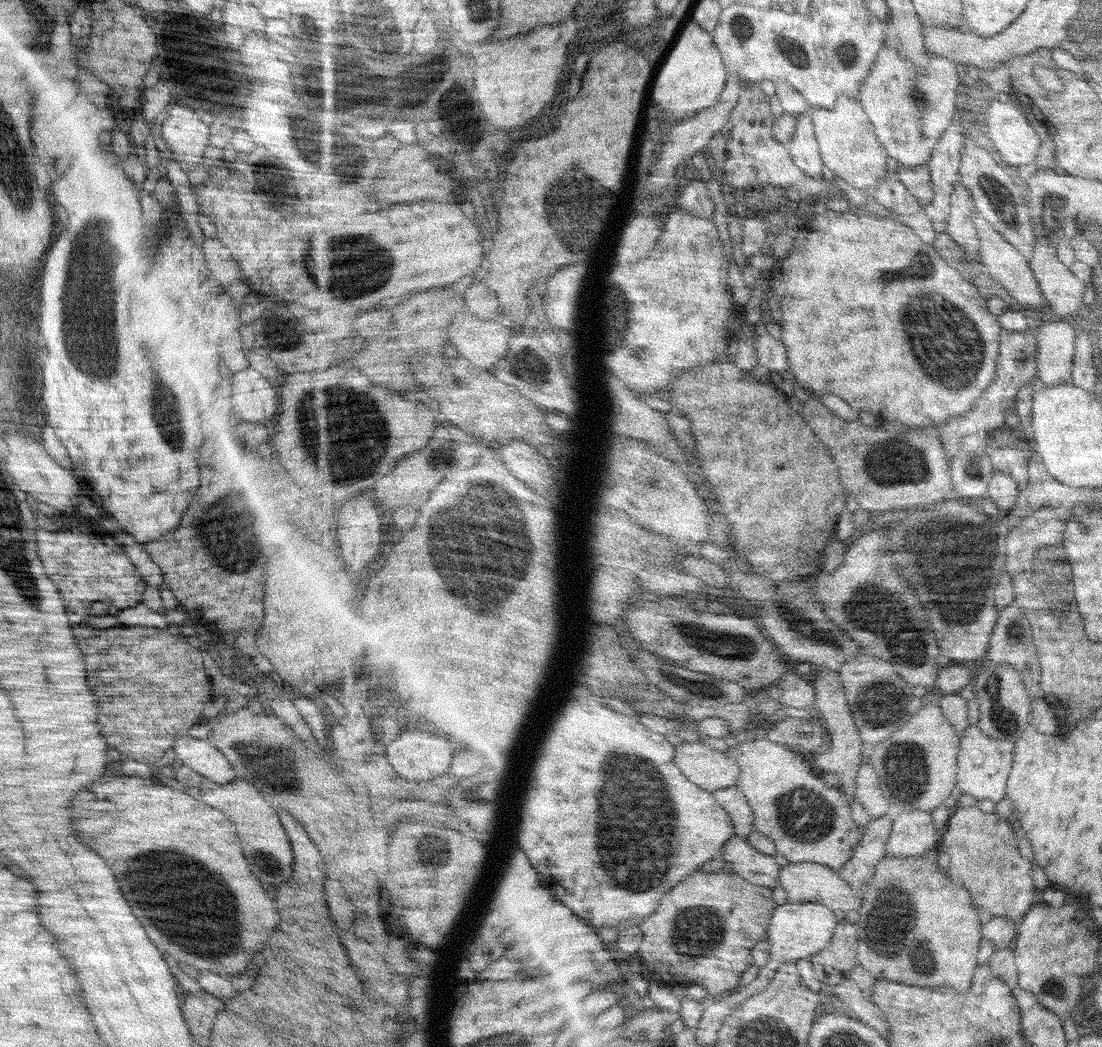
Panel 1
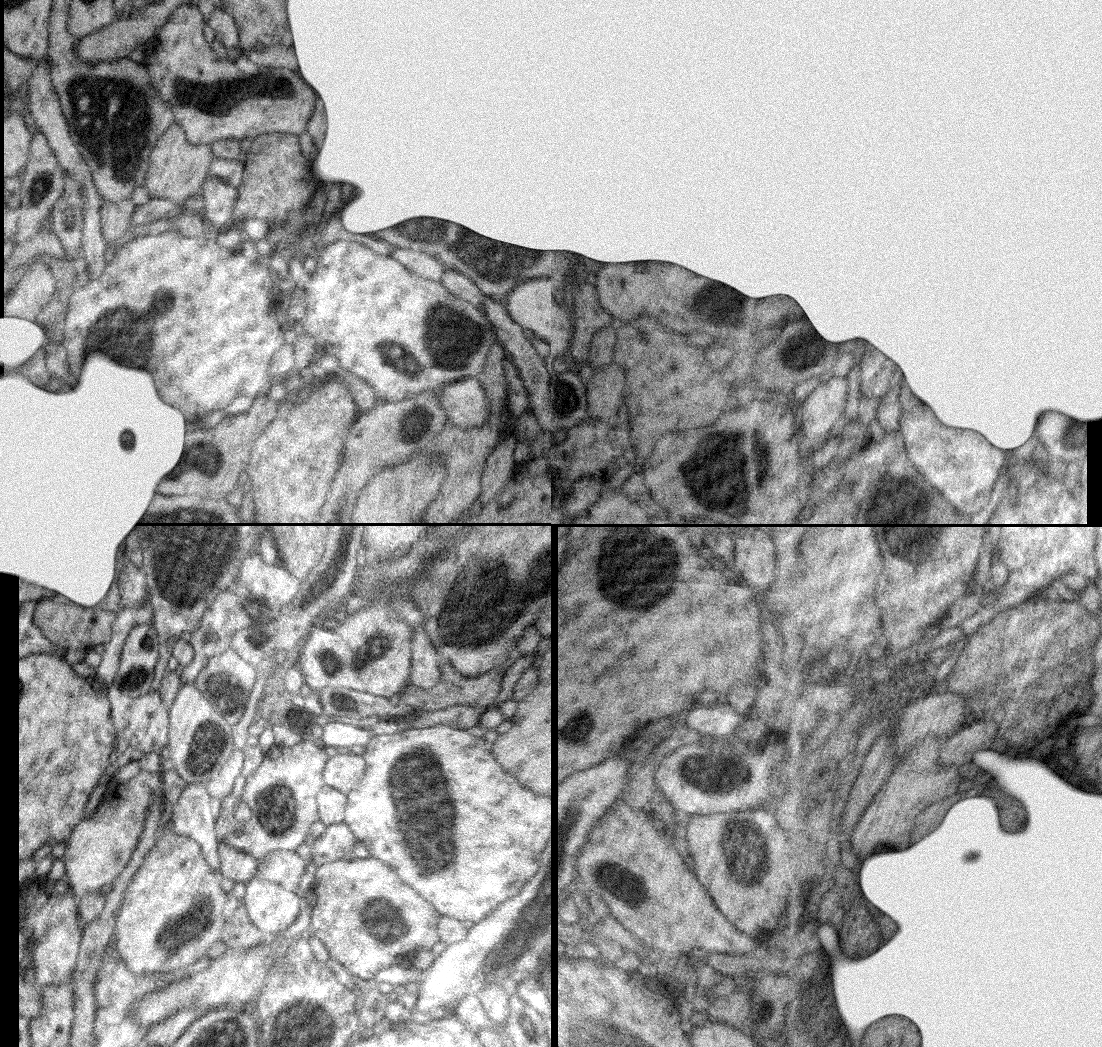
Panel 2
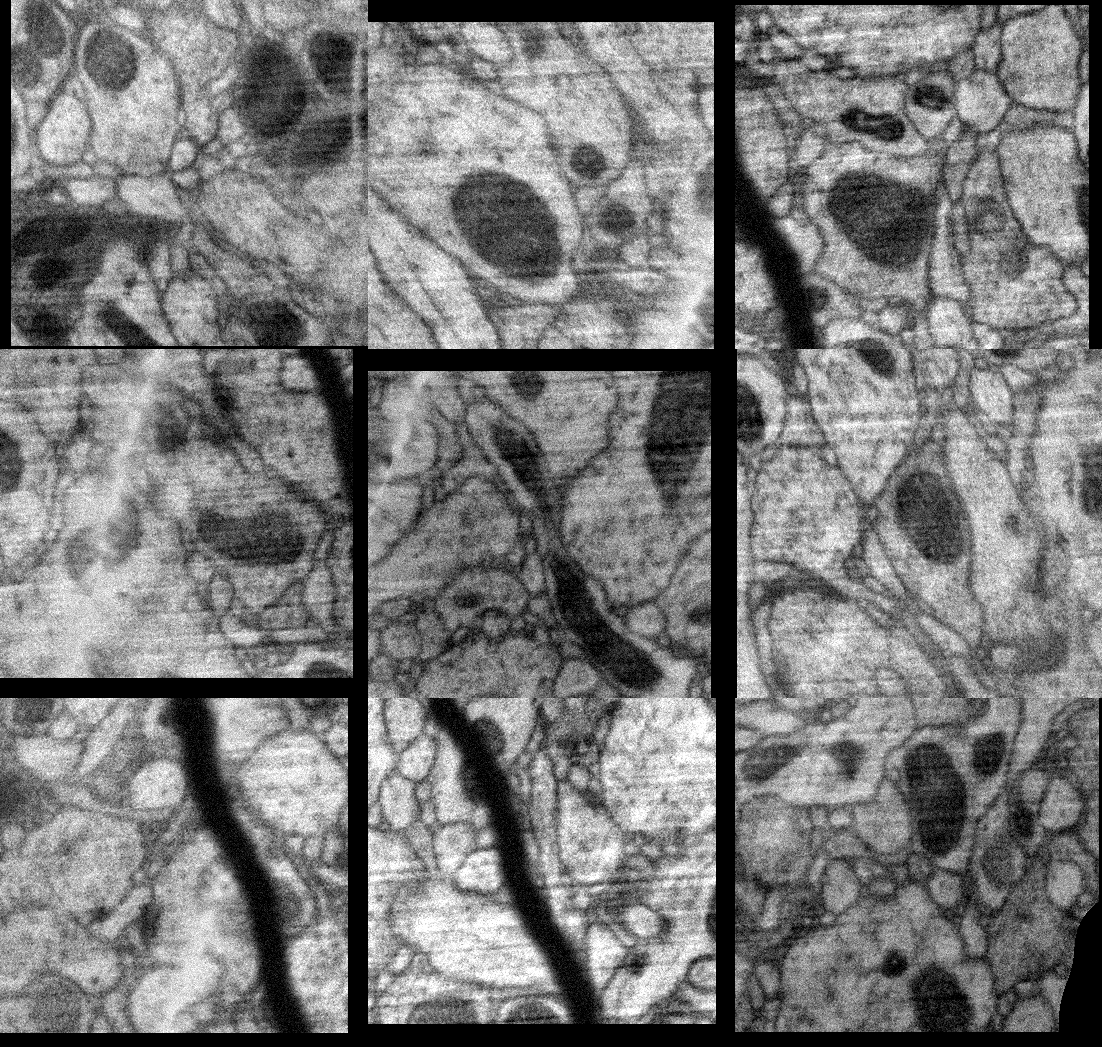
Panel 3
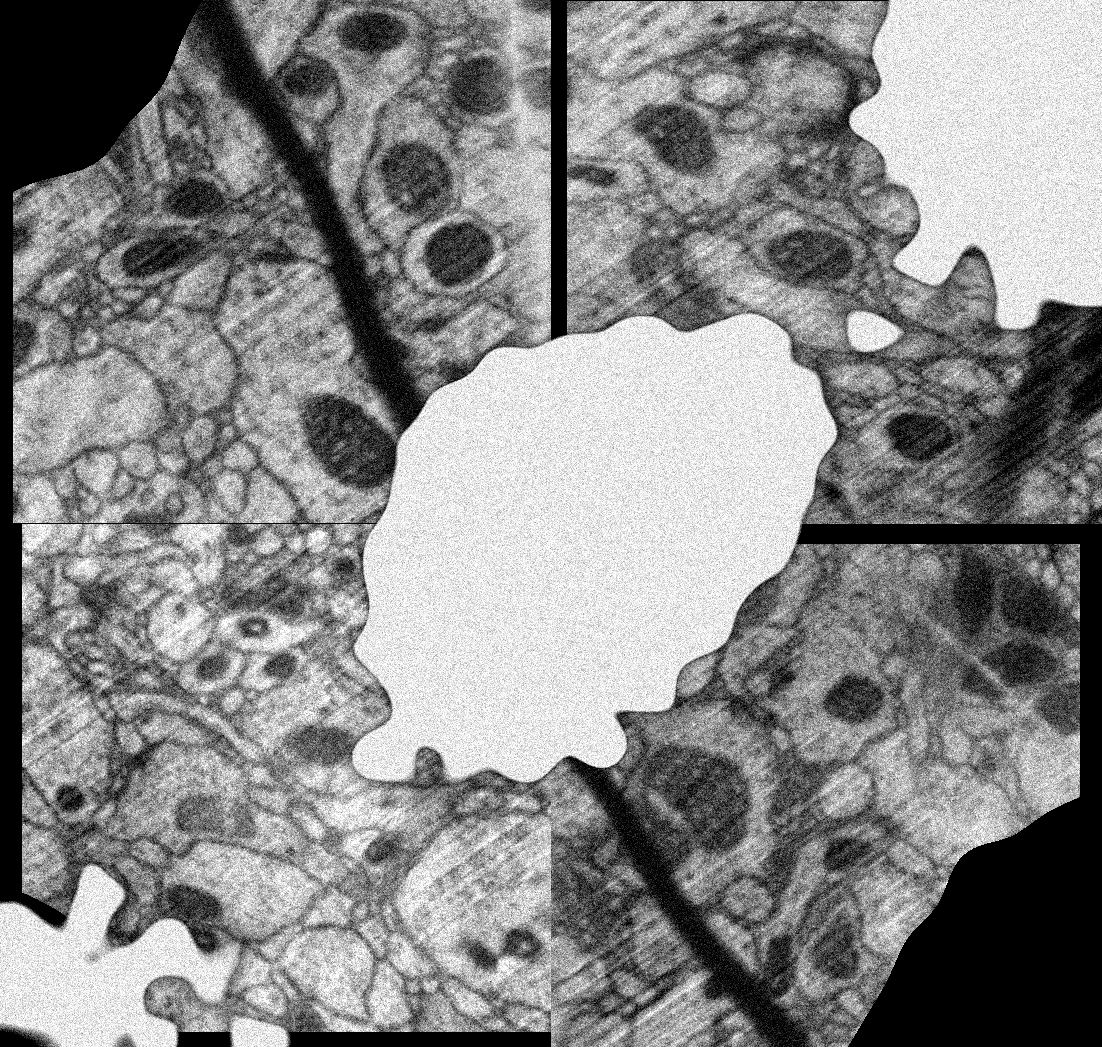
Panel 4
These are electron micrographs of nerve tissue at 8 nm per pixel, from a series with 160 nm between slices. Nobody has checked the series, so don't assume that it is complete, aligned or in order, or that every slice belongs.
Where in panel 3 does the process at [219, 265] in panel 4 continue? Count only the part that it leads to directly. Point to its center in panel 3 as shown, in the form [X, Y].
[647, 620]

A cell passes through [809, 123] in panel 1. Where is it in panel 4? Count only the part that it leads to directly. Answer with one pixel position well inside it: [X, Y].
[560, 960]

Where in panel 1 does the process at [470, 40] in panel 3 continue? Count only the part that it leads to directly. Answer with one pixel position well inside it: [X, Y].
[197, 754]

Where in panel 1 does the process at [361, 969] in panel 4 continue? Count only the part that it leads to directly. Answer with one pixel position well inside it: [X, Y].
[1079, 446]

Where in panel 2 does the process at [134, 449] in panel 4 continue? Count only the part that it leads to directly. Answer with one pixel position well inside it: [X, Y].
[281, 866]

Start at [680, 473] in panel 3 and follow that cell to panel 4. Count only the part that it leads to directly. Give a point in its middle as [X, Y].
[350, 452]

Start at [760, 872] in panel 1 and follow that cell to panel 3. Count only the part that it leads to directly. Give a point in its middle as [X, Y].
[401, 808]

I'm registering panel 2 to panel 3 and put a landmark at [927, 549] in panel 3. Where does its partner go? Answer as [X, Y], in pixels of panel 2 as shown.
[930, 554]

